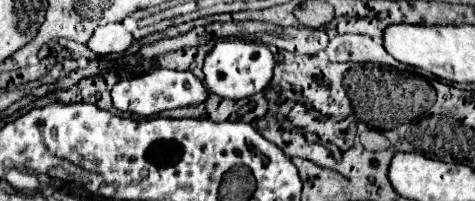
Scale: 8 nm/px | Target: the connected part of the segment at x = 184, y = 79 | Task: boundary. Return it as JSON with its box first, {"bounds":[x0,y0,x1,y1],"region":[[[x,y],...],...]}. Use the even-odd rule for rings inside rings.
{"bounds":[112,70,206,116],"region":[[[154,70],[144,76],[134,76],[130,80],[120,80],[112,88],[112,102],[122,112],[132,112],[138,116],[152,116],[164,110],[200,104],[206,100],[204,84],[192,72],[178,72],[178,70]]]}

